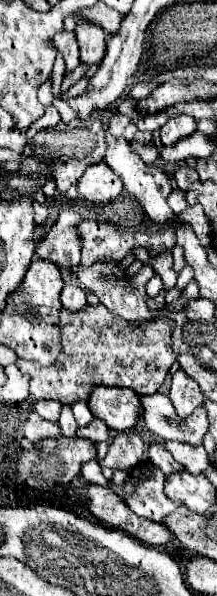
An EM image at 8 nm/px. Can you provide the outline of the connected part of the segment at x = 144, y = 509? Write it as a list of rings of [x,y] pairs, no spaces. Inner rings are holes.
[[[145,461],[143,467],[145,471],[153,471],[153,475],[149,475],[149,479],[143,479],[143,483],[137,485],[137,491],[133,491],[133,495],[125,495],[125,491],[121,491],[121,487],[115,487],[111,481],[109,487],[113,487],[113,491],[117,491],[123,497],[123,501],[129,505],[129,509],[139,517],[163,523],[163,519],[169,513],[173,513],[179,505],[165,497],[163,493],[165,475],[159,471],[159,467],[155,467],[151,461]]]

